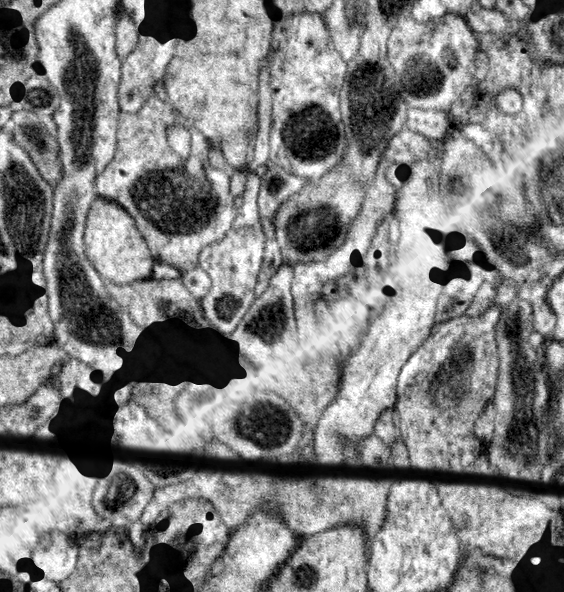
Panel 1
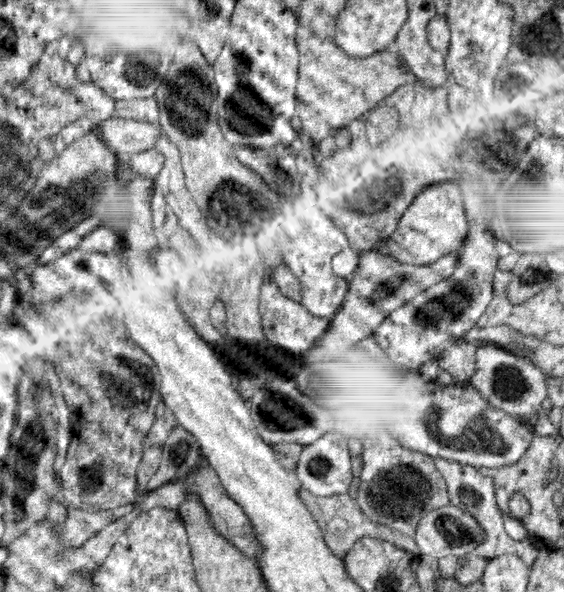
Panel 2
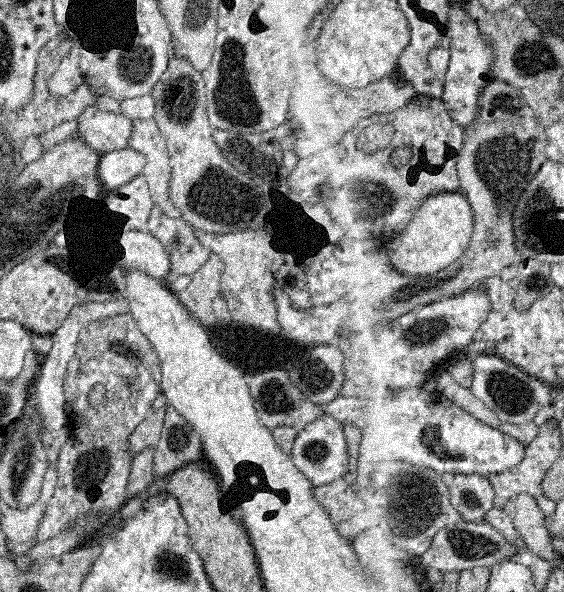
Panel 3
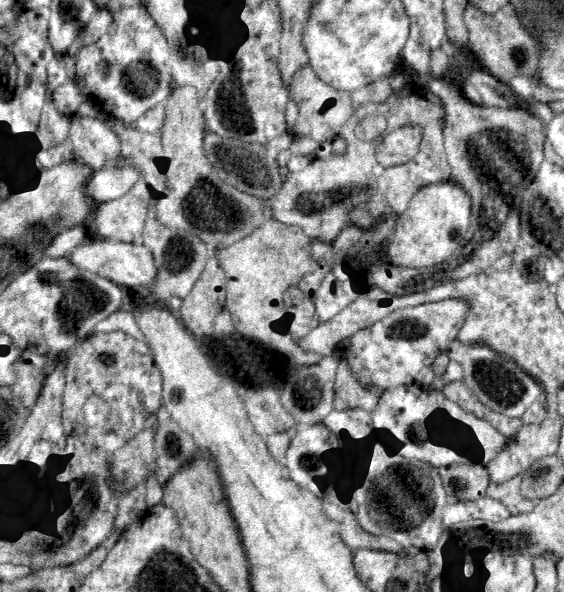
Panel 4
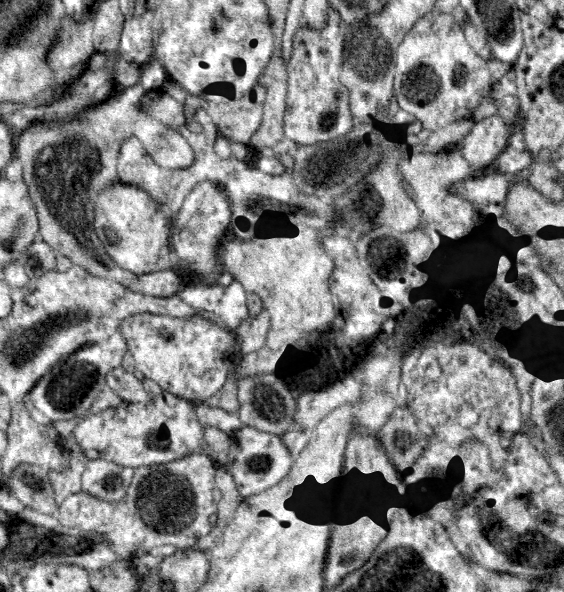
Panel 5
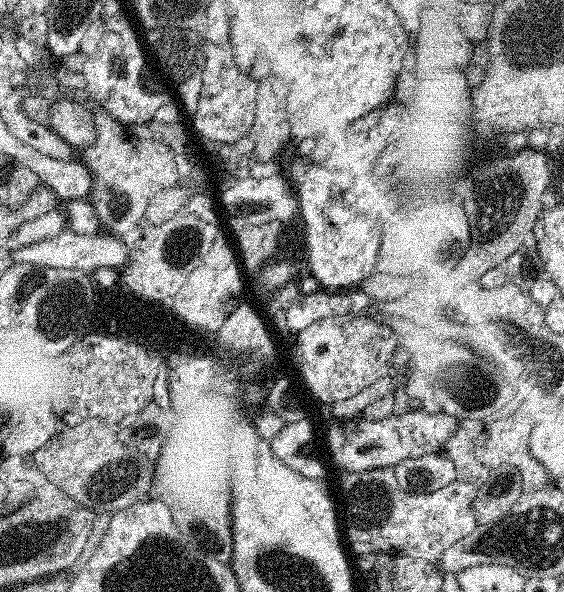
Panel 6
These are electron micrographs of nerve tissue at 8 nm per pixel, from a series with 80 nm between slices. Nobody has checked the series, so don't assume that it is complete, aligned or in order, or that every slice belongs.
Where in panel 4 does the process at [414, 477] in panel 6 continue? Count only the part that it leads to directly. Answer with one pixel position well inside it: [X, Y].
[463, 482]

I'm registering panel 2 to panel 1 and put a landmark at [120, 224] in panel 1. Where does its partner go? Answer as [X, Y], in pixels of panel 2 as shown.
[428, 207]

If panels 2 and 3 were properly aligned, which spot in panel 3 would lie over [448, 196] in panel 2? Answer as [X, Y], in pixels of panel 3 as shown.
[456, 204]

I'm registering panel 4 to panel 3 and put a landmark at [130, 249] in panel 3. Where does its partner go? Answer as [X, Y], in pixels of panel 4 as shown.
[132, 260]

